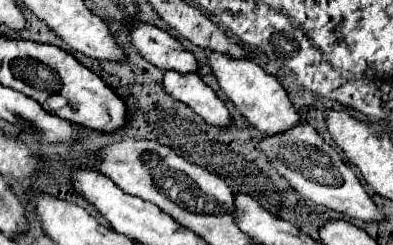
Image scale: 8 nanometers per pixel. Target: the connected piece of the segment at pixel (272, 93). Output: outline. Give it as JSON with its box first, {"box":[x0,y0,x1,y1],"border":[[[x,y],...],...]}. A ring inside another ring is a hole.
{"box":[209,53,301,137],"border":[[[209,53],[209,65],[211,65],[221,89],[227,93],[227,97],[233,101],[233,105],[263,135],[267,135],[267,137],[279,135],[279,133],[285,133],[285,131],[301,125],[301,117],[299,117],[297,109],[293,107],[293,103],[289,101],[283,85],[273,75],[265,73],[251,59],[231,59],[227,55]],[[269,111],[273,111],[275,115],[271,115]]]}

